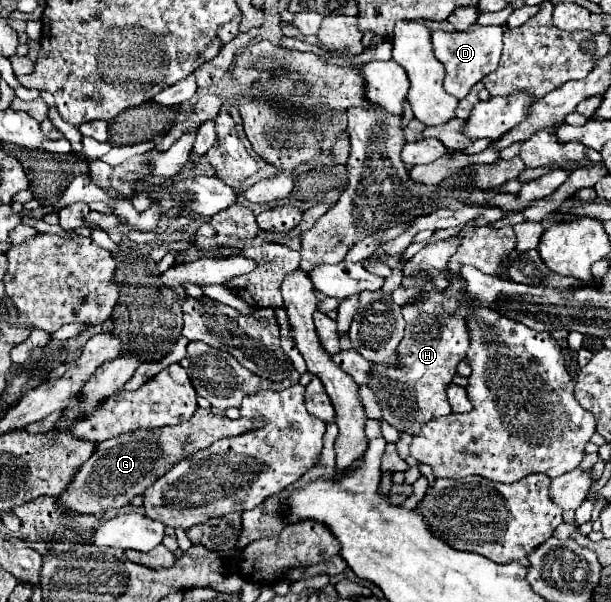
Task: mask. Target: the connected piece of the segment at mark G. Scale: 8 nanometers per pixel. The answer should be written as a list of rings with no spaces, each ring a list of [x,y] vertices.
[[[198,408],[190,420],[180,422],[176,426],[154,428],[154,430],[142,428],[136,432],[110,438],[106,442],[100,442],[98,450],[90,456],[90,460],[82,464],[70,488],[58,496],[58,504],[74,512],[84,512],[84,514],[118,510],[130,504],[134,496],[144,494],[144,490],[152,486],[160,476],[170,472],[176,462],[192,456],[198,450],[208,448],[212,442],[220,438],[240,436],[250,430],[258,430],[262,426],[266,426],[264,418],[230,420],[226,416],[218,416],[218,414],[212,414],[210,410]]]

